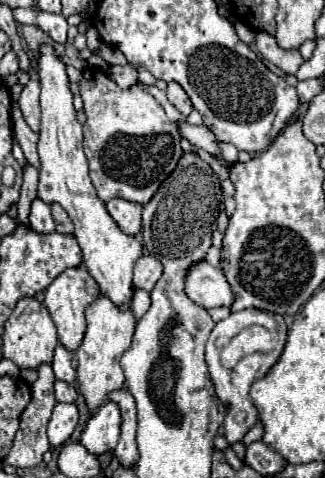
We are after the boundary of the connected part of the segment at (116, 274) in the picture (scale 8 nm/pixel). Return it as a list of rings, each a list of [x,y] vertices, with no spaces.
[[[42,46],[38,60],[38,78],[42,86],[42,126],[38,140],[40,176],[38,176],[38,198],[46,204],[60,204],[76,228],[76,240],[82,250],[82,264],[90,276],[98,282],[100,292],[108,296],[120,308],[128,308],[132,302],[132,268],[142,256],[142,246],[134,236],[118,230],[118,224],[106,212],[104,202],[96,196],[96,188],[88,176],[88,162],[82,150],[82,126],[76,120],[72,106],[72,92],[68,88],[66,66],[58,60],[50,46]]]

